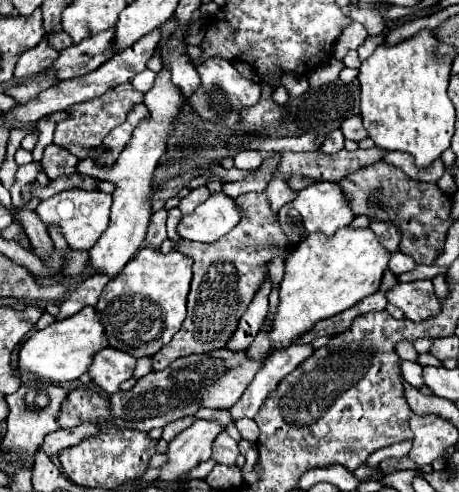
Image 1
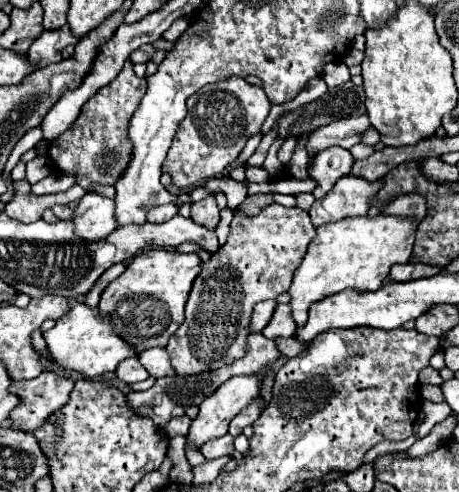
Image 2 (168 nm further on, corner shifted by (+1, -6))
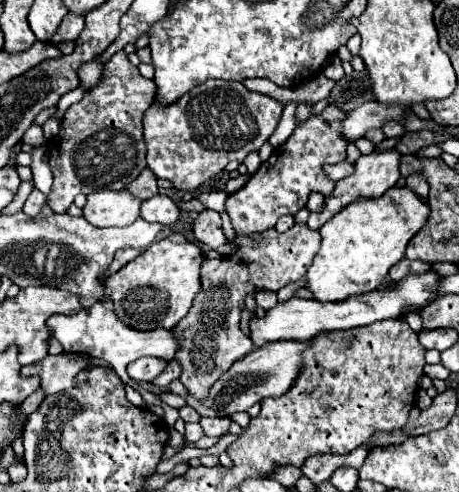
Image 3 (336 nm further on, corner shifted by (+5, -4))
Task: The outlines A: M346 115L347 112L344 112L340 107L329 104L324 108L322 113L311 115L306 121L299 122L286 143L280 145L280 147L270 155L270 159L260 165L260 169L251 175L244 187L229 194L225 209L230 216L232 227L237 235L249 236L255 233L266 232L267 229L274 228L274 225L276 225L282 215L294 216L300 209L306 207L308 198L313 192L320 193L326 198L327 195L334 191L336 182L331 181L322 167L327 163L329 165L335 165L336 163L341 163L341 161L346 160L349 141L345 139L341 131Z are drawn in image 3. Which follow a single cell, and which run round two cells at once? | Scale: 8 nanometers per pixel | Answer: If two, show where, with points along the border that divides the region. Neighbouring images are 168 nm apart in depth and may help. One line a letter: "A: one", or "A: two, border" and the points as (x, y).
A: one

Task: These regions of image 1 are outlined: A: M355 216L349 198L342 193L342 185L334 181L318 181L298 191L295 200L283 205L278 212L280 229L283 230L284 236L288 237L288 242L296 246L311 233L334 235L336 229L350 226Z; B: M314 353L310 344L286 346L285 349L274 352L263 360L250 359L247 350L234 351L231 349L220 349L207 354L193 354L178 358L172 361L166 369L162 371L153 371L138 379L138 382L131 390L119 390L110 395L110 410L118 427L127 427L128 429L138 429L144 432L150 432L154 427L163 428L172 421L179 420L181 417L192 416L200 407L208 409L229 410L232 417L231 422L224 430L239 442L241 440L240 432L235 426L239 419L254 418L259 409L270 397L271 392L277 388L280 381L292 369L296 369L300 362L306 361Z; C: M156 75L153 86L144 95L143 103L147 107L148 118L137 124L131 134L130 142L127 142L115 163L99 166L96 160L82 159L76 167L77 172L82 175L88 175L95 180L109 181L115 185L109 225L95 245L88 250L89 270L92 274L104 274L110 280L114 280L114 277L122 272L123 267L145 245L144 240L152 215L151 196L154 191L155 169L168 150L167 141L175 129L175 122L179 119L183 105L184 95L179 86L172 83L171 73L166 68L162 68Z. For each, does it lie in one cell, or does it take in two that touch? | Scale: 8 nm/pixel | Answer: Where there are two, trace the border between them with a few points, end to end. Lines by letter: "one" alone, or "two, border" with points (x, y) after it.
A: one
B: two, border (266, 359), (240, 396), (227, 409)
C: one

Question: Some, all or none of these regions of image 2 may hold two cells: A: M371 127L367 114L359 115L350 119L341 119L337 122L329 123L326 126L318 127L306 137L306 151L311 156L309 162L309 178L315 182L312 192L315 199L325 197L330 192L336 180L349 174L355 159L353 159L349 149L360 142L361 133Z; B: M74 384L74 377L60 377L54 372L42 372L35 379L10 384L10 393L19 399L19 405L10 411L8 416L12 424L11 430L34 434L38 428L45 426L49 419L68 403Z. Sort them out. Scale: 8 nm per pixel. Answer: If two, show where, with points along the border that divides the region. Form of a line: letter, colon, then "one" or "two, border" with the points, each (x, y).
A: two, border (348, 149), (343, 146), (332, 145), (320, 150), (312, 157)
B: one

